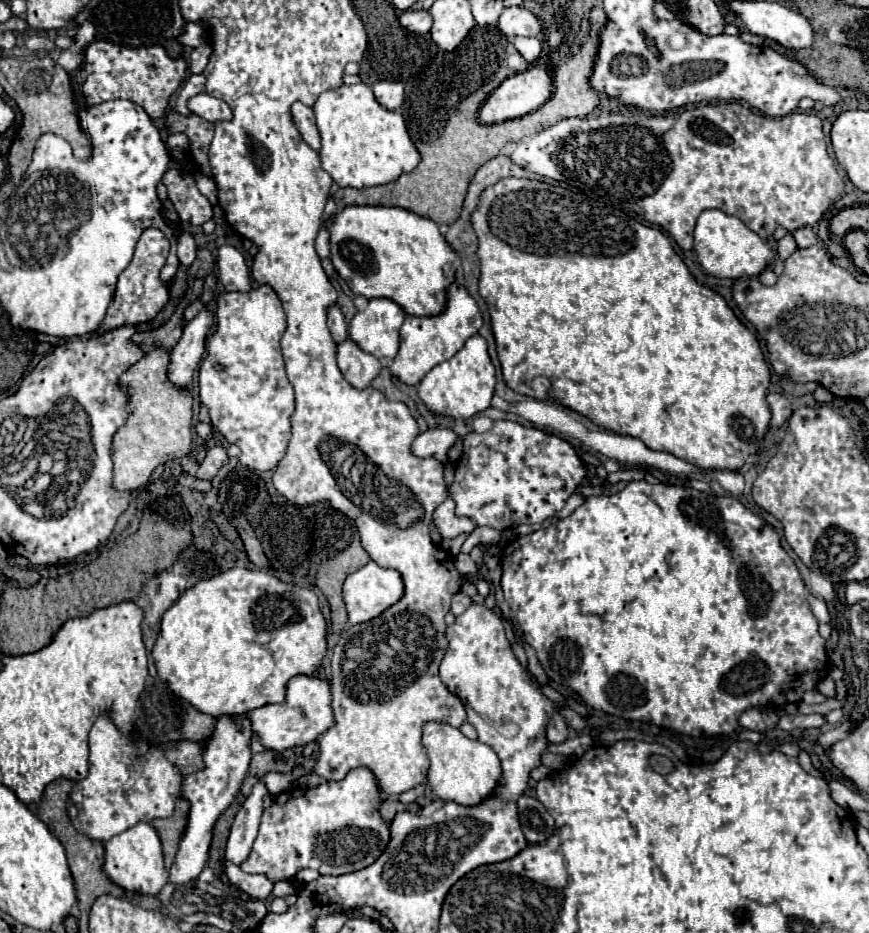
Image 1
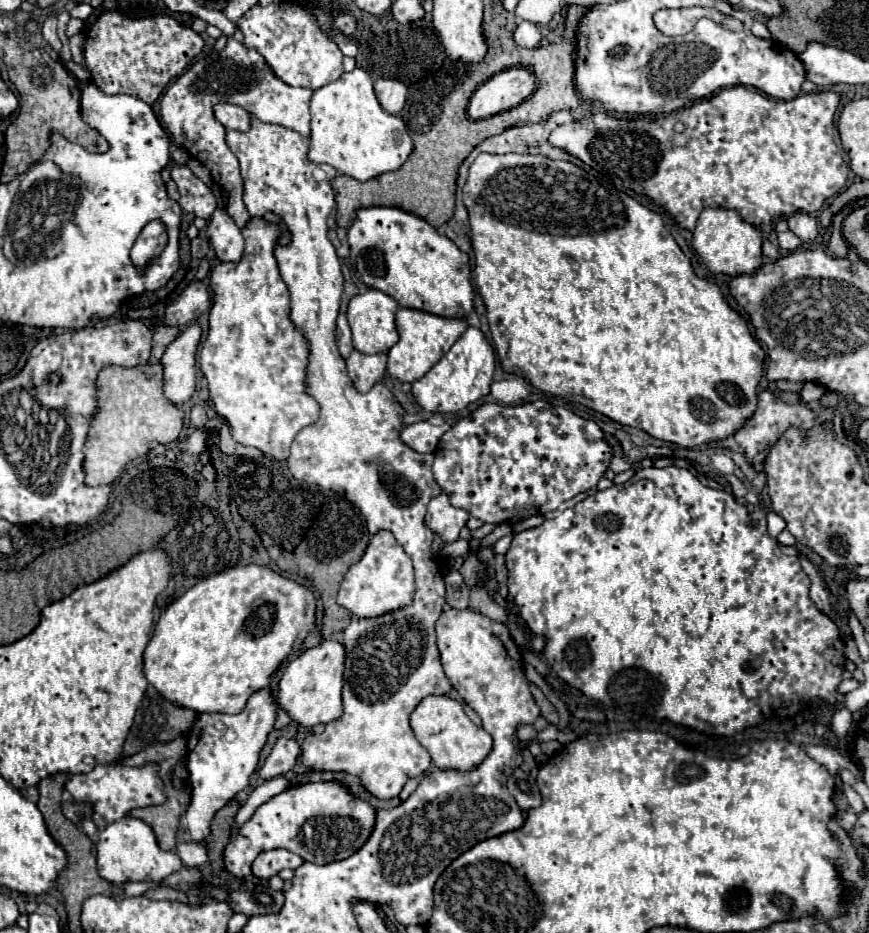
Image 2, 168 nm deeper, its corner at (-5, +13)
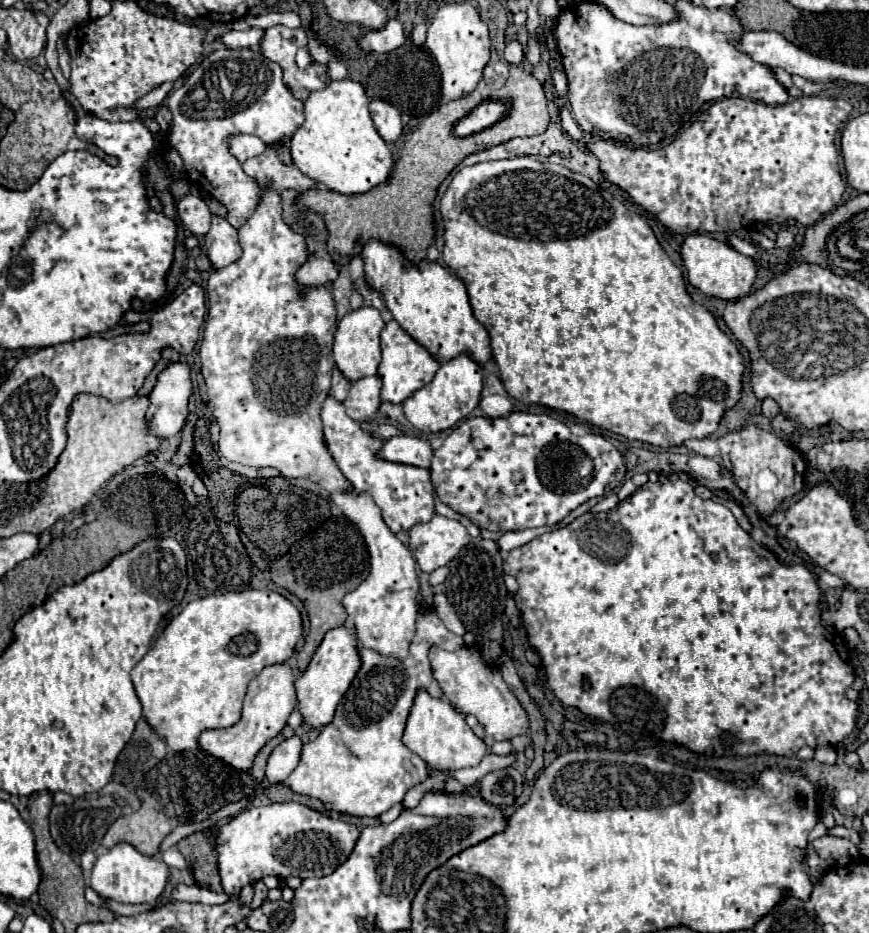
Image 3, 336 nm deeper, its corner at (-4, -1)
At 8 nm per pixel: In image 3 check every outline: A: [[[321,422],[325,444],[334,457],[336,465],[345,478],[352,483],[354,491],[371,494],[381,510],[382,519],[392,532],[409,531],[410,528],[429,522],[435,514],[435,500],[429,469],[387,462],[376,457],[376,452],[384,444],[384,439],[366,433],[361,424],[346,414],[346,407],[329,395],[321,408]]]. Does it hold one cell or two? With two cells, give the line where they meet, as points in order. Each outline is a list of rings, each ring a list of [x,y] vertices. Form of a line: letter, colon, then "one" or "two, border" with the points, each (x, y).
A: one

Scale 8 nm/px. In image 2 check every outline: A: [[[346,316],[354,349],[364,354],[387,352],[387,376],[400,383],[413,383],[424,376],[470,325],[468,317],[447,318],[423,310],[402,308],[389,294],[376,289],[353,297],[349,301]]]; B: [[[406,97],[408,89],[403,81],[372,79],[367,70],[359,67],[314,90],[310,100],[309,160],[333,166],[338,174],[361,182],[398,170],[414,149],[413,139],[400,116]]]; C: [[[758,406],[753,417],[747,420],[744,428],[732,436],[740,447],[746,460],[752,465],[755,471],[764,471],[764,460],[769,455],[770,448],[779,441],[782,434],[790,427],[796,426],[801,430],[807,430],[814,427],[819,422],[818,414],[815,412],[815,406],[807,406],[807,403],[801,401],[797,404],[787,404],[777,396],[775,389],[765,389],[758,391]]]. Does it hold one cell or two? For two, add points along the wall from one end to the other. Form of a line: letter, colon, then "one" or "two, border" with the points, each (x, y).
A: two, border (400, 307), (394, 317), (398, 339), (386, 351)
B: two, border (374, 79), (373, 91), (380, 105), (384, 109), (399, 115)
C: one

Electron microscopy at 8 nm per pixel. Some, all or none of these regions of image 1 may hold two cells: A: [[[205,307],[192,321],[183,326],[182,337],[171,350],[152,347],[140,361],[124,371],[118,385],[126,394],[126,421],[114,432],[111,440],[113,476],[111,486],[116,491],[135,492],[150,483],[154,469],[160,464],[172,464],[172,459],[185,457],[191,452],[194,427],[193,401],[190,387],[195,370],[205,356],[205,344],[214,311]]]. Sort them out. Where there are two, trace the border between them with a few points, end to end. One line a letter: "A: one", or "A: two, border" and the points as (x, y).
A: two, border (169, 350), (167, 378), (175, 386), (189, 389)

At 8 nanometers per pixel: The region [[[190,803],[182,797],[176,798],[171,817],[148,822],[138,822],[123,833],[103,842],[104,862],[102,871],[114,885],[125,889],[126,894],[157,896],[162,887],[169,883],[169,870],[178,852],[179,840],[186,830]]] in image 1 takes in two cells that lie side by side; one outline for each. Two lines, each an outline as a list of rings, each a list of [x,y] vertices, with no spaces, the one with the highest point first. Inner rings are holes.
[[[182,797],[176,798],[175,809],[171,817],[154,819],[151,822],[160,842],[162,842],[162,852],[164,864],[167,870],[170,870],[176,852],[178,852],[179,840],[182,832],[186,830],[187,815],[190,809],[190,803]]]
[[[138,822],[123,833],[103,842],[104,862],[102,871],[114,885],[125,889],[126,894],[157,896],[169,883],[169,870],[165,867],[162,842],[154,827],[148,822]]]

